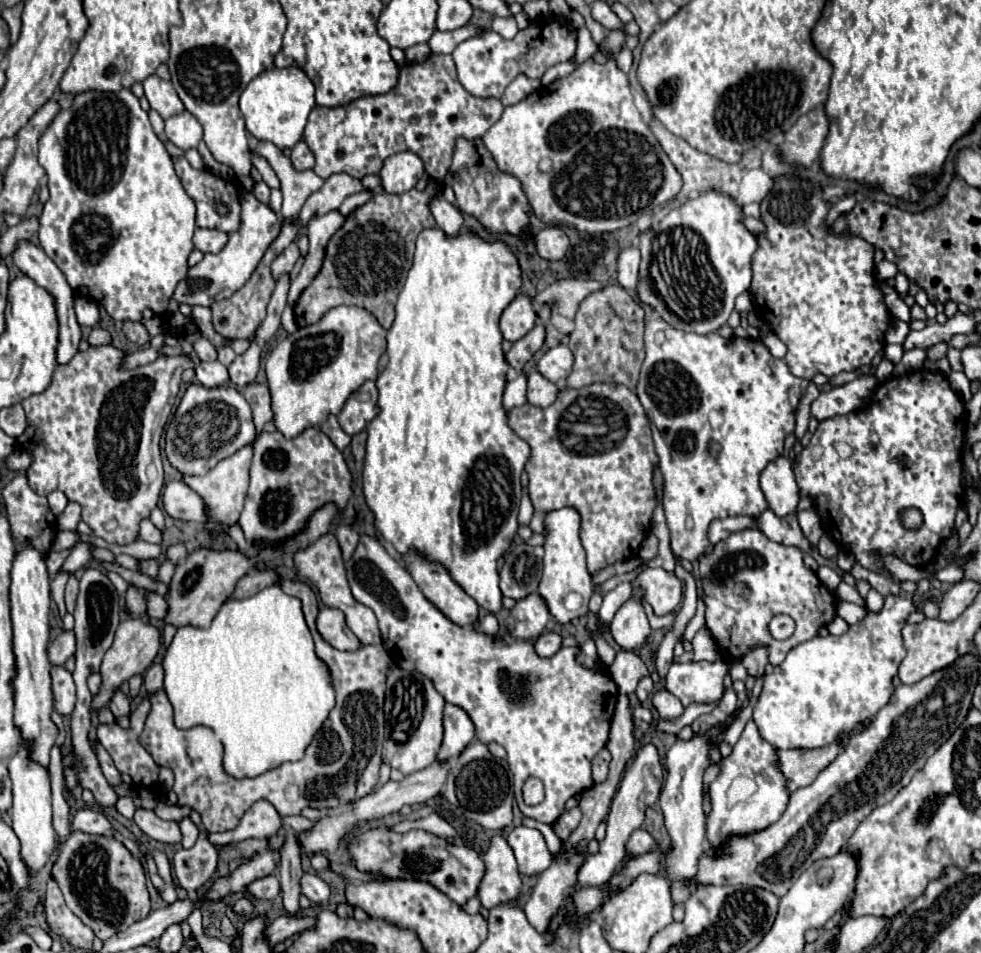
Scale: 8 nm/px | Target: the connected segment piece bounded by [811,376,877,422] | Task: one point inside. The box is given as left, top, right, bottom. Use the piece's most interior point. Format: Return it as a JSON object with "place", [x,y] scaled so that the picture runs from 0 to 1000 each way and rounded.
{"place":[859,420]}

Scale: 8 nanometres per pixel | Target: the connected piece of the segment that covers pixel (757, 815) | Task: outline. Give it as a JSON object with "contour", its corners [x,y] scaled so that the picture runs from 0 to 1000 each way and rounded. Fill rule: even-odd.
{"contour":[[[768,756],[761,758],[753,779],[747,783],[745,791],[737,797],[735,812],[723,825],[723,833],[725,833],[727,850],[721,856],[721,884],[723,884],[723,890],[729,894],[733,894],[735,888],[745,877],[764,877],[764,875],[782,871],[798,854],[798,848],[802,846],[802,839],[804,839],[804,831],[800,827],[798,812],[794,810],[794,806],[790,802],[790,785],[774,772]],[[753,814],[768,818],[772,823],[772,831],[768,835],[764,835],[759,842],[745,844],[745,842],[741,842],[741,829],[743,829],[745,821]]]}

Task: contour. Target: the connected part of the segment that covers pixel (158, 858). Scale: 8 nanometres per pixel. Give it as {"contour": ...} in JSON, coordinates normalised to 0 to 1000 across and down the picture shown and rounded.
{"contour":[[[158,894],[158,896],[156,896],[156,900],[158,900],[158,905],[160,905],[162,917],[164,917],[172,928],[176,928],[176,925],[174,925],[174,907],[172,907],[170,898],[168,898],[166,894]]]}

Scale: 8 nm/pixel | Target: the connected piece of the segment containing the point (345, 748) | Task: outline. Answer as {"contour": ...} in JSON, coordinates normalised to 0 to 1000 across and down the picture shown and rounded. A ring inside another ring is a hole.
{"contour":[[[291,609],[286,613],[286,619],[307,630],[311,653],[321,672],[321,684],[325,693],[335,701],[337,718],[344,730],[341,743],[329,758],[327,766],[321,770],[319,779],[313,783],[307,797],[291,800],[262,816],[238,816],[227,808],[227,783],[215,768],[215,764],[199,762],[193,766],[182,766],[176,760],[176,743],[170,735],[170,728],[160,726],[158,730],[152,730],[154,749],[148,758],[144,781],[154,791],[160,804],[176,808],[176,829],[182,837],[182,846],[191,846],[203,852],[207,869],[211,873],[240,871],[250,850],[262,839],[274,839],[286,856],[297,856],[305,854],[313,846],[321,850],[341,846],[341,829],[344,837],[352,844],[364,837],[372,837],[382,829],[386,818],[386,806],[390,802],[390,730],[394,693],[399,693],[397,686],[390,678],[368,678],[358,684],[348,684],[335,678],[321,659],[321,646],[325,642],[321,621],[307,609]],[[329,831],[331,837],[327,837]]]}

